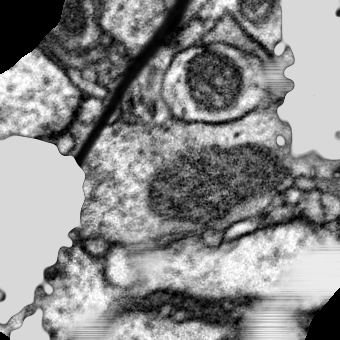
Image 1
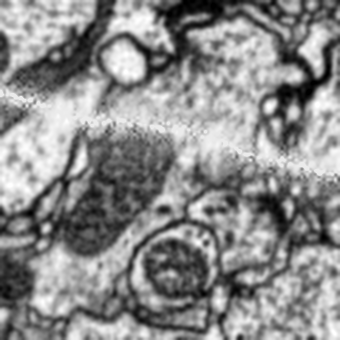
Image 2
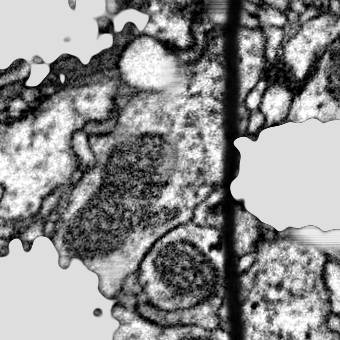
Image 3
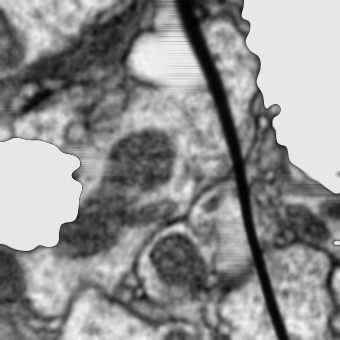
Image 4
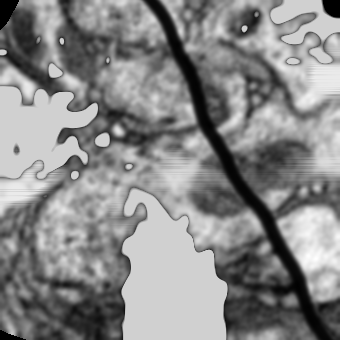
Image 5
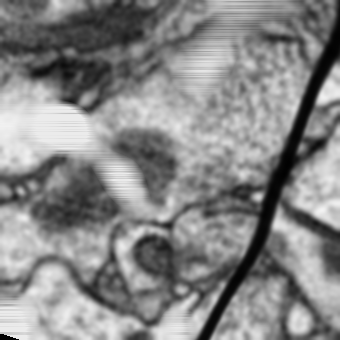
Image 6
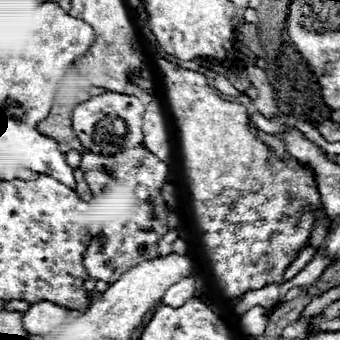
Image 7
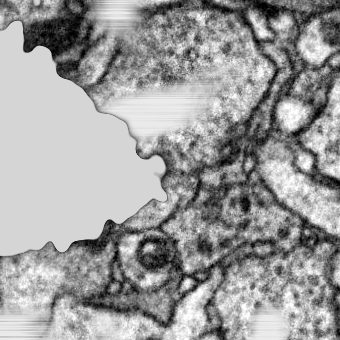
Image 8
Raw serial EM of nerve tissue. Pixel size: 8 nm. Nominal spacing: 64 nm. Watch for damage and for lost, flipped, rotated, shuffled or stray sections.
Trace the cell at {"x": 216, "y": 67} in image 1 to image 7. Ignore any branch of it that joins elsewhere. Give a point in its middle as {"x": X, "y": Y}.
{"x": 108, "y": 125}

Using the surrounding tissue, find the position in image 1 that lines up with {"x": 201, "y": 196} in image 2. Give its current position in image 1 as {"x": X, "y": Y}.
{"x": 152, "y": 128}

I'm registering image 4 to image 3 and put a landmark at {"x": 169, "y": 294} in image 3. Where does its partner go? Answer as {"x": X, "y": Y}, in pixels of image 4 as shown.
{"x": 163, "y": 290}

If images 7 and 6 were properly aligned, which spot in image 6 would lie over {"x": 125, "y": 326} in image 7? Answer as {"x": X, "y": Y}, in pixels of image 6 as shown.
{"x": 311, "y": 240}

